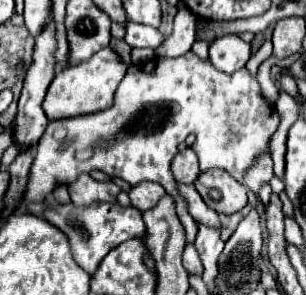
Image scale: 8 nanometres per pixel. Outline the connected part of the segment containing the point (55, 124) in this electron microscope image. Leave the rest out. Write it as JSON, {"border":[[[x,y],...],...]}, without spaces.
{"border":[[[187,52],[187,54],[179,56],[179,58],[153,58],[153,60],[149,60],[147,64],[139,64],[139,66],[131,64],[129,70],[127,70],[127,74],[125,74],[125,78],[121,80],[121,84],[119,84],[119,88],[117,88],[117,92],[115,92],[115,104],[113,104],[111,108],[107,108],[107,110],[103,110],[103,112],[85,114],[85,116],[65,118],[65,120],[51,120],[51,122],[47,124],[47,128],[45,128],[45,132],[43,132],[39,144],[37,144],[37,154],[35,154],[35,160],[33,160],[33,166],[31,166],[31,172],[29,172],[29,186],[27,186],[27,190],[25,190],[25,198],[21,198],[21,202],[17,202],[17,210],[19,210],[19,208],[27,208],[31,202],[45,202],[45,198],[49,198],[57,186],[69,186],[69,184],[73,184],[75,178],[77,178],[79,174],[83,174],[83,172],[101,170],[101,172],[105,172],[105,174],[109,174],[109,176],[115,176],[115,178],[121,178],[121,180],[129,182],[131,186],[143,182],[143,180],[163,184],[163,188],[165,188],[165,190],[175,198],[175,202],[179,204],[179,214],[177,214],[177,216],[179,216],[179,220],[181,220],[185,229],[187,243],[193,244],[198,232],[198,227],[195,220],[189,216],[183,198],[177,198],[175,182],[173,182],[173,176],[171,176],[171,170],[169,170],[171,160],[173,160],[173,156],[177,154],[177,146],[179,146],[181,142],[185,142],[185,138],[187,138],[189,134],[195,134],[196,140],[192,145],[192,149],[197,154],[201,171],[204,172],[205,170],[220,168],[227,170],[233,178],[241,182],[241,180],[243,180],[243,172],[253,164],[253,160],[255,160],[261,152],[267,152],[267,150],[269,150],[267,142],[269,142],[269,138],[271,138],[271,134],[275,132],[277,124],[279,124],[279,116],[277,116],[275,108],[273,108],[271,104],[267,104],[267,102],[261,98],[261,90],[259,90],[257,80],[253,80],[245,68],[241,68],[241,70],[237,70],[237,72],[233,72],[233,74],[223,74],[223,72],[215,70],[215,68],[211,66],[211,62],[199,60],[193,52]]]}

